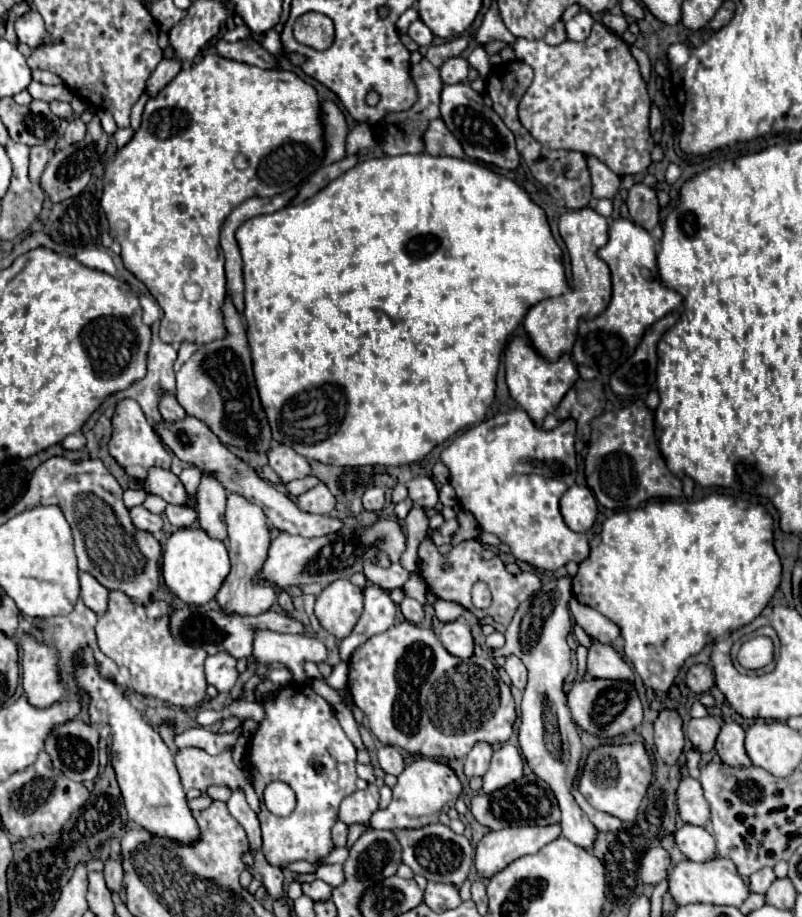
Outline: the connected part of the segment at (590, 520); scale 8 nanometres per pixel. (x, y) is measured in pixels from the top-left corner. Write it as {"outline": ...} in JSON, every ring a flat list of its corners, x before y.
{"outline":[[574,484,560,498,560,512,570,530,588,532,596,520,598,502,588,486]]}

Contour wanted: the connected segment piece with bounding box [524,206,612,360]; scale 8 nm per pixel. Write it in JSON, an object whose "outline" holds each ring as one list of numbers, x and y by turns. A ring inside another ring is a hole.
{"outline":[[586,206,580,210,572,210,560,216,558,220,560,236,568,248,570,264,572,264,572,290,558,298,546,298,532,306,524,318,524,330,530,338,530,344,548,360,558,360,560,354,570,352,578,322,582,318,598,316,610,302,612,284,610,284,610,270,604,260,596,256,596,252,608,242,608,220,600,216,594,208]]}

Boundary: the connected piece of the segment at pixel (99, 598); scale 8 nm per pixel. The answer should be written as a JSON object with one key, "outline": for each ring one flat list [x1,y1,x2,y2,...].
{"outline":[[80,572,80,586,80,598,84,600,84,604,98,616,104,614,108,606,108,590,90,572]]}

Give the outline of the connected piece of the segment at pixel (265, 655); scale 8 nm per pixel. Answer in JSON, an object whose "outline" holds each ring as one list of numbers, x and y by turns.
{"outline":[[254,630,254,658,260,664,284,664,294,680,298,682,298,672,304,672,306,662,324,662,328,652,326,646,304,634,278,634,272,630]]}

